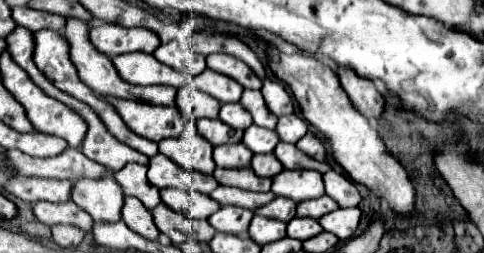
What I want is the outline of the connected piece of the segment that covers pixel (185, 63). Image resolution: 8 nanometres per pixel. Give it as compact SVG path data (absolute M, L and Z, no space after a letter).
M170 41L166 45L160 45L154 53L152 53L160 63L166 63L168 67L180 71L184 77L192 79L198 73L202 73L206 69L206 59L202 55L184 51L176 41Z

